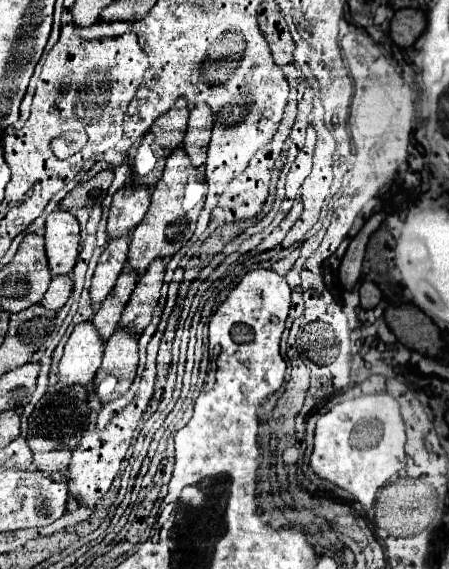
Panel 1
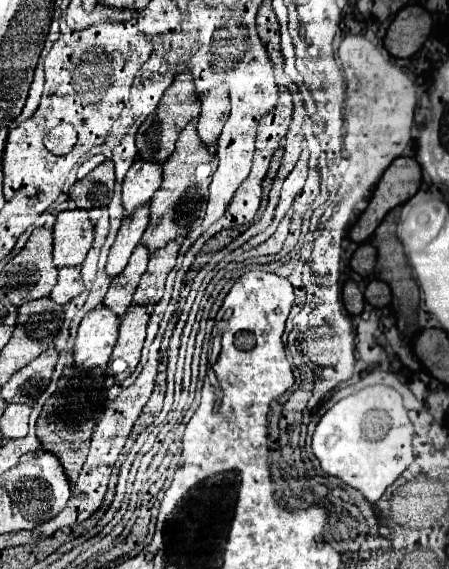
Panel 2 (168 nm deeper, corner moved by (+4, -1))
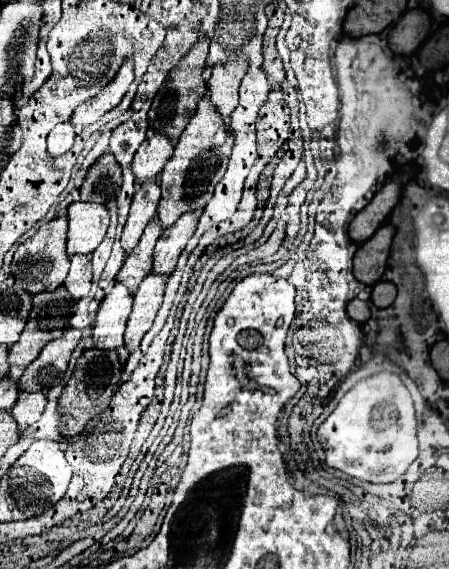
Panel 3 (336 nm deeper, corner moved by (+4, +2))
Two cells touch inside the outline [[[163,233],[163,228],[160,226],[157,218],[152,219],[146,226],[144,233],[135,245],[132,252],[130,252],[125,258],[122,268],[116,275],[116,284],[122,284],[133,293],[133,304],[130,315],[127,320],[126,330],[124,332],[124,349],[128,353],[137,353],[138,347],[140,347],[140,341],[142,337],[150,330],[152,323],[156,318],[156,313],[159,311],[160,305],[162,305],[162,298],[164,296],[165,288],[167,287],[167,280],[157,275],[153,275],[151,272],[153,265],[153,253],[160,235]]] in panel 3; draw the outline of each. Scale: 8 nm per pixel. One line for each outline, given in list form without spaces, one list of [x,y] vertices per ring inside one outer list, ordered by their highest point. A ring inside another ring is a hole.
[[[155,217],[146,226],[138,245],[125,257],[126,260],[116,275],[116,284],[124,285],[130,293],[138,290],[146,274],[151,273],[154,249],[162,233],[163,228]]]
[[[153,272],[146,274],[138,290],[133,293],[133,304],[124,332],[124,349],[128,353],[137,353],[142,337],[150,330],[156,313],[162,305],[167,280]]]

